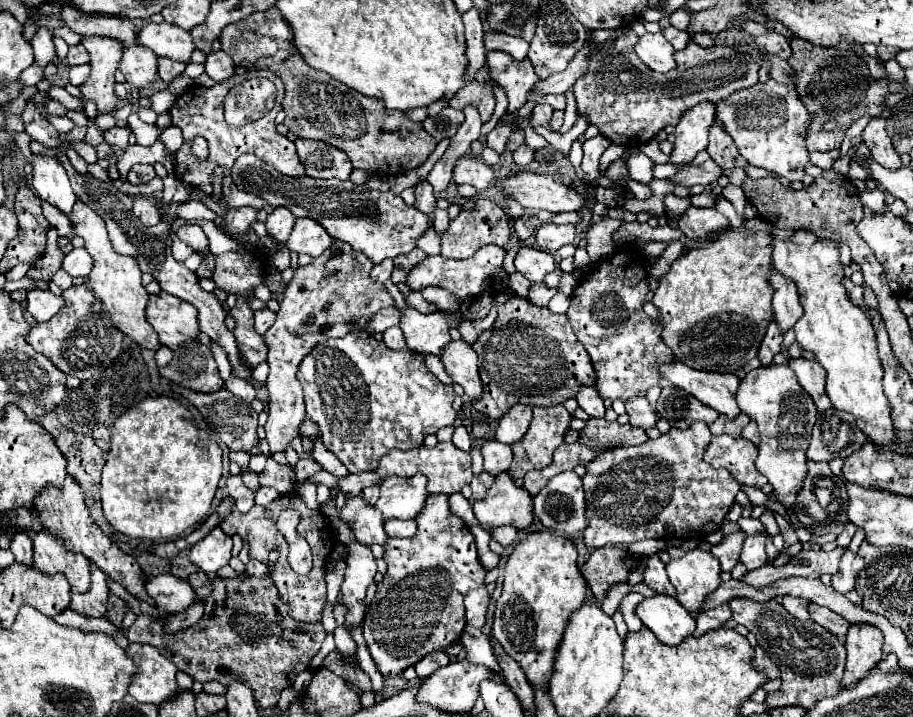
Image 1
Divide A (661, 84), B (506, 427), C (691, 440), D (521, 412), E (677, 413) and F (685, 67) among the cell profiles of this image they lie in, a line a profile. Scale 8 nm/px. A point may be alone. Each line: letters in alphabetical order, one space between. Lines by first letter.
A F
B D
C
E

